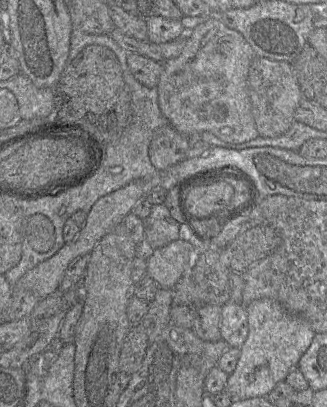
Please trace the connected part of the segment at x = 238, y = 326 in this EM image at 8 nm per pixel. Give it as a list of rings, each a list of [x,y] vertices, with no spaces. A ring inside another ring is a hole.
[[[228,302],[222,306],[220,332],[230,347],[241,348],[248,336],[246,307]]]

